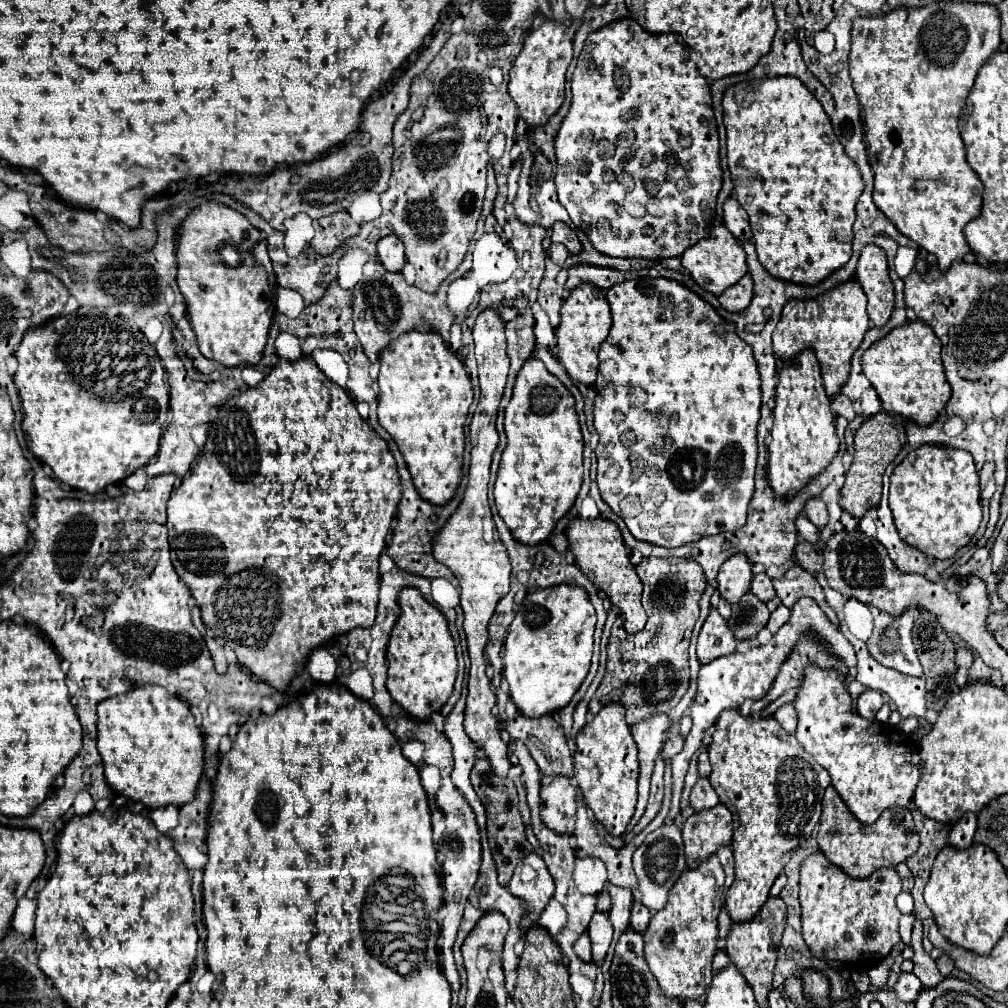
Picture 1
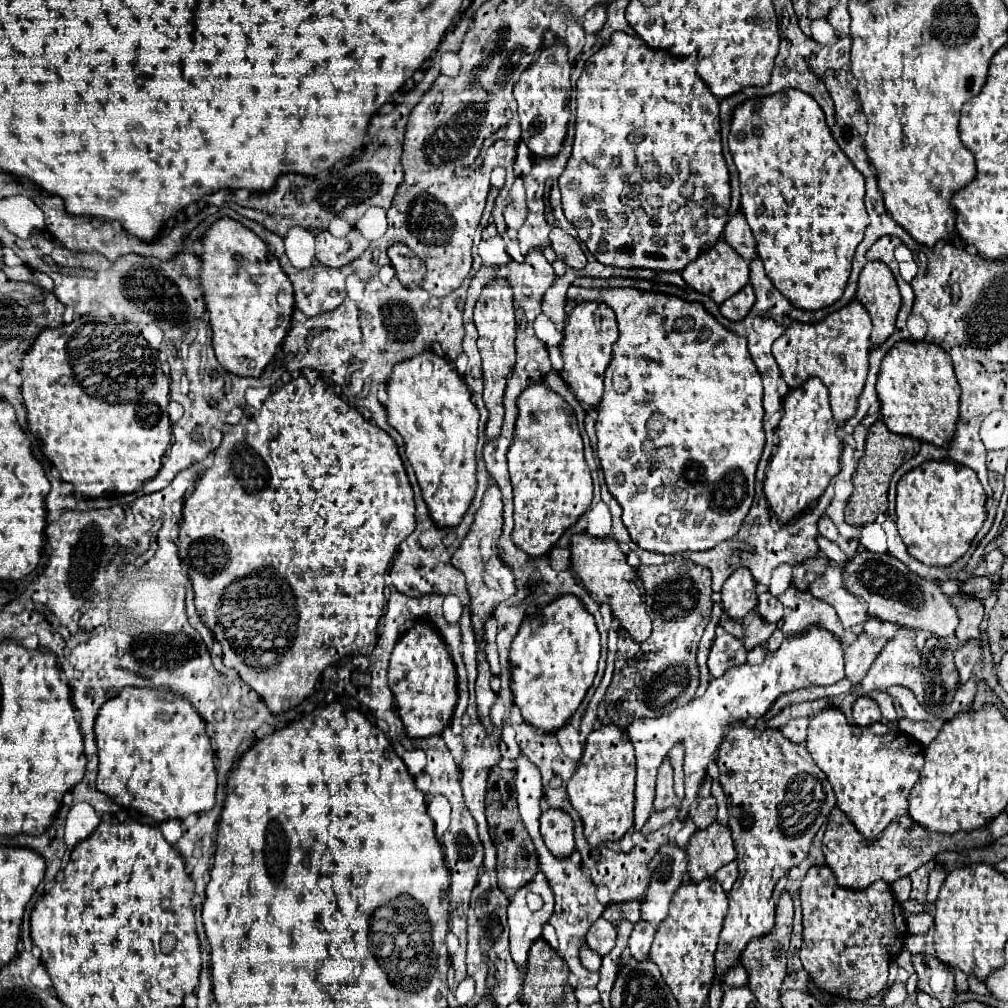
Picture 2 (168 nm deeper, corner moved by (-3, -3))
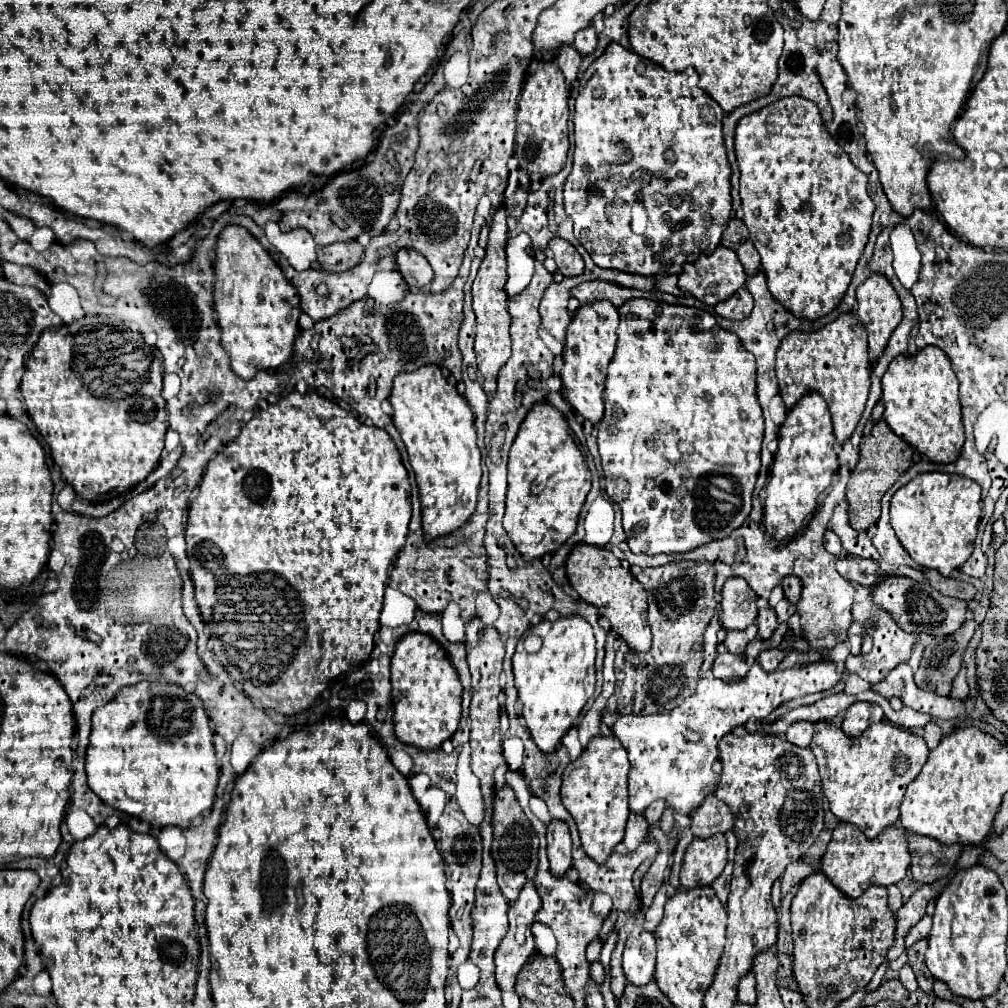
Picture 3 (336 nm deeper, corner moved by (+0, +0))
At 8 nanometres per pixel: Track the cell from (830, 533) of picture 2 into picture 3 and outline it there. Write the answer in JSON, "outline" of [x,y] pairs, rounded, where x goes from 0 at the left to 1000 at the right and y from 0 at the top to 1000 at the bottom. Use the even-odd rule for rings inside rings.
{"outline":[[[820,526],[820,528],[818,528],[818,546],[820,546],[820,548],[824,548],[826,552],[834,552],[834,550],[836,550],[834,538],[830,536],[828,528],[824,528],[824,526]]]}

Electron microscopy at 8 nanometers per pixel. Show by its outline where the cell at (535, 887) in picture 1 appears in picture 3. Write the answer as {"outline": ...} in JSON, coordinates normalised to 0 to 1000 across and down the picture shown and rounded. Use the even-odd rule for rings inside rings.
{"outline":[[[529,875],[521,877],[521,881],[517,883],[517,889],[505,899],[505,925],[501,927],[497,938],[493,940],[491,946],[491,958],[493,958],[493,974],[497,982],[511,982],[511,970],[515,966],[515,962],[519,960],[519,956],[525,952],[531,935],[529,935],[529,927],[527,927],[527,917],[531,915],[533,905],[537,903],[537,891],[535,885],[531,881]]]}

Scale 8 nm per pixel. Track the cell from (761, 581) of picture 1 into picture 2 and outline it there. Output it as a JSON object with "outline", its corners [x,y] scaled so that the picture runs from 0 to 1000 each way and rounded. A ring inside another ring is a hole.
{"outline":[[[764,588],[752,590],[752,610],[762,618],[772,618],[776,614],[776,598]]]}

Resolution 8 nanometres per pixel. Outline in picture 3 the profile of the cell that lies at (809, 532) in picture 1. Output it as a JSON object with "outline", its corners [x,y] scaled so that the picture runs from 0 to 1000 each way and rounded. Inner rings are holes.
{"outline":[[[852,552],[830,554],[830,567],[840,575],[856,581],[866,581],[872,571],[878,571],[878,567],[872,563],[870,558],[864,558]]]}

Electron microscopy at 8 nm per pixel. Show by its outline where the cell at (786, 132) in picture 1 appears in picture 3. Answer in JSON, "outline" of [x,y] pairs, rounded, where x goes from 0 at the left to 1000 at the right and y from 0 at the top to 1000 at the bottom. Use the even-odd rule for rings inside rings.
{"outline":[[[779,95],[779,99],[769,99],[767,103],[751,109],[747,113],[737,115],[733,119],[733,123],[731,123],[731,129],[729,129],[729,153],[731,153],[731,161],[733,161],[733,169],[735,169],[735,187],[733,187],[733,192],[735,192],[735,204],[737,204],[737,210],[739,210],[737,220],[743,226],[743,232],[745,232],[745,238],[747,238],[751,250],[755,252],[755,268],[761,274],[763,290],[783,310],[787,310],[793,315],[811,317],[811,315],[822,312],[832,302],[832,298],[836,296],[836,292],[838,292],[838,288],[840,288],[840,284],[844,280],[848,262],[850,262],[850,258],[854,254],[856,244],[860,242],[860,234],[862,234],[862,228],[864,228],[866,200],[860,194],[860,175],[852,167],[848,167],[844,163],[842,155],[834,149],[834,145],[828,143],[828,139],[824,137],[824,133],[816,125],[813,107],[807,101],[803,101],[803,99],[795,97],[795,95]]]}

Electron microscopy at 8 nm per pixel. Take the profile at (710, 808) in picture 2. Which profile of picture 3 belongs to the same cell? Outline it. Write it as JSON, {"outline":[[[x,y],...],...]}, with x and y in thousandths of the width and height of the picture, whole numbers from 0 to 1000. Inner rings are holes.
{"outline":[[[701,790],[697,798],[686,806],[686,823],[691,831],[703,831],[711,825],[721,825],[725,821],[727,821],[727,808],[709,790]]]}

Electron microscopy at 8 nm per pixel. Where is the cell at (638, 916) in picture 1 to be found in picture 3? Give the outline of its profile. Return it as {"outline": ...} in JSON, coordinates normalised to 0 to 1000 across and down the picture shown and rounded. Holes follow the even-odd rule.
{"outline":[[[634,925],[634,929],[624,929],[620,935],[620,944],[618,944],[618,962],[620,968],[626,976],[642,976],[648,970],[650,962],[650,931],[646,925]]]}

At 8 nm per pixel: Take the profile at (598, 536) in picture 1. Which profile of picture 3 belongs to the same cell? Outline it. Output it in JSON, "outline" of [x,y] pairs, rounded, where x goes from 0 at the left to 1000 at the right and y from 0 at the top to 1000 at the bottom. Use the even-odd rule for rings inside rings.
{"outline":[[[572,540],[563,558],[563,573],[570,581],[576,595],[592,601],[594,609],[606,617],[606,623],[628,643],[640,647],[646,641],[646,625],[642,619],[642,587],[622,562],[616,560],[602,544],[590,544],[584,540]]]}

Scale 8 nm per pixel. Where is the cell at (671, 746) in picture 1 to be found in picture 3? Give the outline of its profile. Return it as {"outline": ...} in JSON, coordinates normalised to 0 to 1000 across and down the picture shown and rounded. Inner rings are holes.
{"outline":[[[652,794],[652,796],[648,796],[642,804],[640,804],[640,813],[644,815],[644,817],[650,817],[654,812],[656,812],[656,808],[658,808],[658,802],[660,802],[660,794]]]}

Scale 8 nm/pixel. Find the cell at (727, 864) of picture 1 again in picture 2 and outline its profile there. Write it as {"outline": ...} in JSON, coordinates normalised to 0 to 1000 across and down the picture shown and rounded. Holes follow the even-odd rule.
{"outline":[[[726,854],[726,856],[718,858],[718,860],[710,866],[710,872],[712,872],[712,876],[716,876],[716,882],[722,886],[722,884],[726,882],[728,874],[732,872],[732,860],[730,860],[730,856]]]}

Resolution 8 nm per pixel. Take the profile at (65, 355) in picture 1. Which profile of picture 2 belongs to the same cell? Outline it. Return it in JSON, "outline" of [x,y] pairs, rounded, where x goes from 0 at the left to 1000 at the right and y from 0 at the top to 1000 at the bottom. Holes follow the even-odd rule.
{"outline":[[[75,314],[69,322],[60,322],[56,326],[48,326],[40,330],[40,336],[32,342],[32,348],[24,352],[22,356],[22,392],[24,392],[24,402],[28,408],[28,424],[30,428],[42,438],[42,447],[44,451],[54,459],[54,463],[60,467],[62,477],[73,481],[73,489],[79,489],[83,493],[95,495],[101,493],[107,487],[113,489],[135,489],[139,483],[151,475],[159,461],[161,461],[161,451],[169,441],[169,414],[167,414],[167,400],[169,400],[169,378],[163,372],[157,356],[153,354],[153,348],[147,344],[145,336],[141,334],[139,326],[131,326],[125,320],[95,320],[91,314]]]}

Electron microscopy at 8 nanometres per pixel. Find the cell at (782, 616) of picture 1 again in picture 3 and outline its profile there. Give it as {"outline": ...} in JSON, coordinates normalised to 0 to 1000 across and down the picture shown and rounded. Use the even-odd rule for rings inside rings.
{"outline":[[[761,643],[759,647],[753,649],[753,659],[757,661],[757,665],[765,667],[765,665],[769,665],[773,661],[777,651],[779,651],[779,647],[775,647],[773,643]]]}

